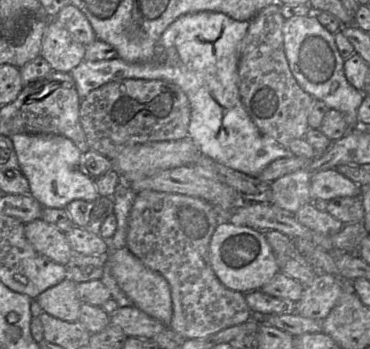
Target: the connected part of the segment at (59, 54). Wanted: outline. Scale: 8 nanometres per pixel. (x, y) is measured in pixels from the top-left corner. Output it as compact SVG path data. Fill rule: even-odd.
M51 19L44 31L40 56L54 71L71 72L84 60L86 45L78 42L59 24Z

